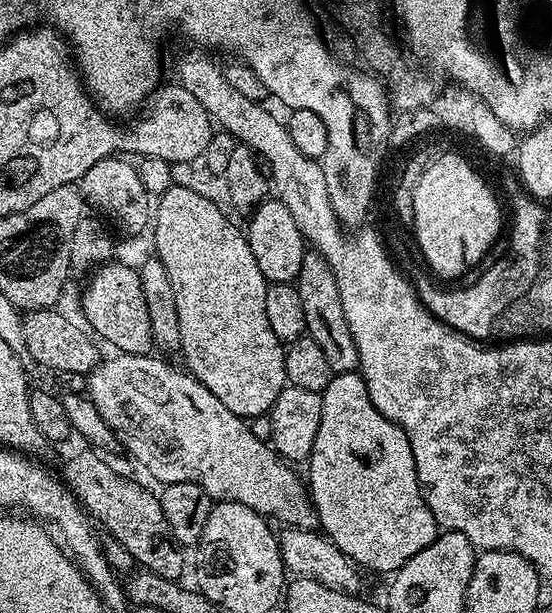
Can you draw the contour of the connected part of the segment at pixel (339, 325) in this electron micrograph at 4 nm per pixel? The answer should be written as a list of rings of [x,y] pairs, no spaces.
[[[308,252],[301,260],[301,272],[293,284],[301,296],[305,312],[306,337],[317,340],[317,345],[327,357],[332,375],[356,373],[359,370],[357,344],[353,340],[353,332],[349,332],[349,320],[345,320],[341,292],[337,292],[337,278],[333,276],[327,261],[320,254]]]

